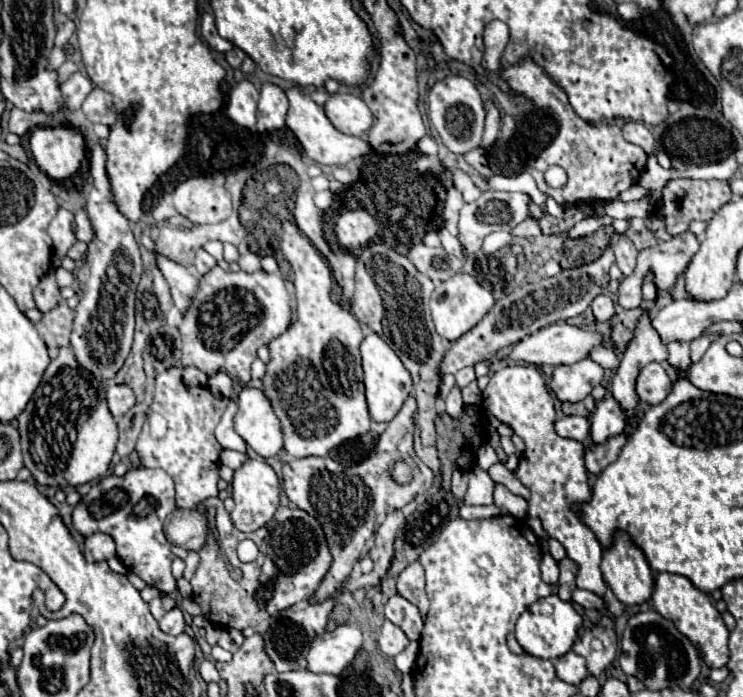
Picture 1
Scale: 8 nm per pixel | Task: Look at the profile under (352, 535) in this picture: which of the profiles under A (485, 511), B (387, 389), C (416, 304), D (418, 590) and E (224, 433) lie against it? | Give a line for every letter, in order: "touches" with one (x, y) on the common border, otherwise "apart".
A: apart
B: touches (399, 410)
C: touches (413, 438)
D: apart
E: apart

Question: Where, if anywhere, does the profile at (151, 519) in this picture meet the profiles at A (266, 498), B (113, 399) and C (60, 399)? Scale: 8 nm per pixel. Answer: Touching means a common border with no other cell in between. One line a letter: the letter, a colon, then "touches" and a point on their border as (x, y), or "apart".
A: apart
B: apart
C: touches (101, 478)

